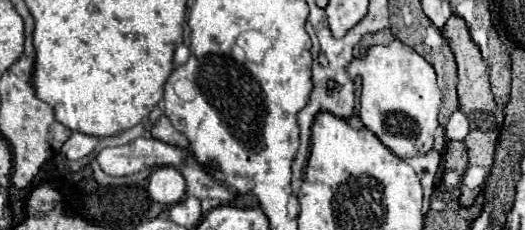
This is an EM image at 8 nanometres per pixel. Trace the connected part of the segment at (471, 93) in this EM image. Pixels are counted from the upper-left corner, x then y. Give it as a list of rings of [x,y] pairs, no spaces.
[[[450,16],[448,22],[442,28],[446,40],[450,42],[450,48],[454,52],[457,64],[457,93],[460,100],[460,110],[468,116],[470,120],[470,134],[466,136],[464,144],[468,148],[468,170],[464,176],[464,184],[460,186],[462,194],[460,194],[460,206],[470,206],[474,202],[474,198],[480,194],[484,178],[488,176],[492,162],[494,162],[494,148],[498,142],[498,134],[502,130],[502,122],[504,122],[504,112],[498,108],[498,104],[494,102],[494,96],[490,92],[490,82],[488,82],[488,64],[482,60],[480,56],[480,48],[472,42],[470,32],[466,28],[464,18],[460,16]]]

